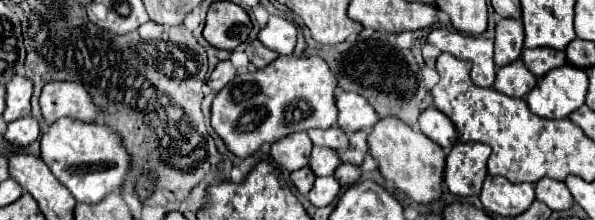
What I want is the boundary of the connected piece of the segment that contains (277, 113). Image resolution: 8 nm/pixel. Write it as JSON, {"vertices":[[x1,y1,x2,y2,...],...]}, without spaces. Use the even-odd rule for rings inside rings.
{"vertices":[[277,57,271,65,257,69,253,73,237,75,229,81,221,93,213,99,211,105,211,127,223,139,225,147,239,159,253,155,263,143,275,143,291,133,307,131,307,129,329,129,337,121,337,107,335,107,335,75,329,71,327,63,321,57]]}

